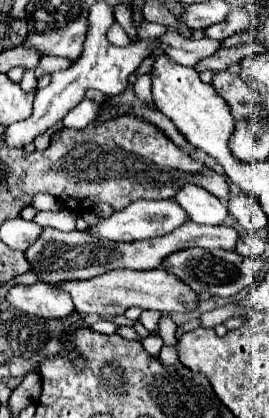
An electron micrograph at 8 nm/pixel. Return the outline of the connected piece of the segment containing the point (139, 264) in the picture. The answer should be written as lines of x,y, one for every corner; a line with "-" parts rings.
183,223
173,233
155,237
149,241
137,241
137,243
105,243
103,239
93,239
85,231
69,231
63,233
53,227
43,227
37,241
25,251
25,257
31,265
31,271
37,273
39,281
43,283
55,283
61,285
65,281
81,281
81,279
93,279
97,275
109,273
113,269
157,269
163,265
163,261
181,249
191,247
207,247
207,249
235,249
237,243
237,231
233,227
217,225
197,225
197,223

